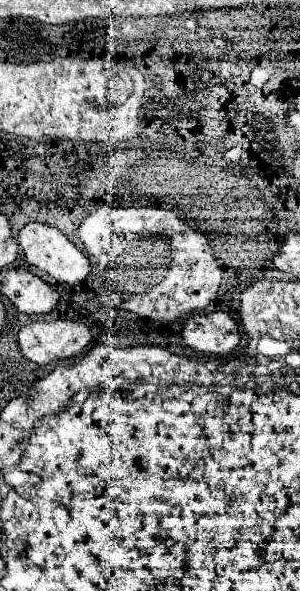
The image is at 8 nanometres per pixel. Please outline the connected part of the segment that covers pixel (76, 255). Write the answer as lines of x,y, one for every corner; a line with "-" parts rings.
38,221
28,223
18,233
18,243
26,255
26,261
30,265
36,265
38,269
44,269
46,273
50,273
56,281
76,285
76,283
82,283
90,273
90,261
86,259
86,255
62,231
58,231
46,223
38,223

